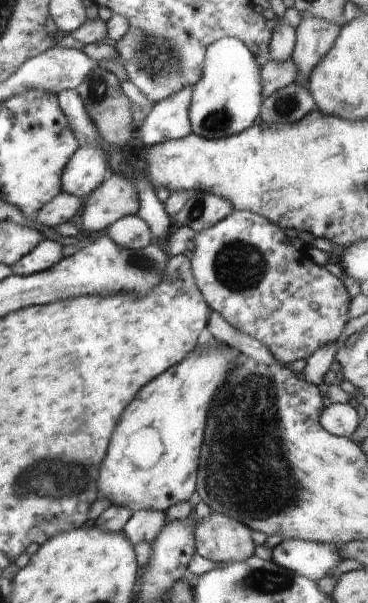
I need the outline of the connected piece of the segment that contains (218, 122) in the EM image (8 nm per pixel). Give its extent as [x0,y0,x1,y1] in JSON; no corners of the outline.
[189,37,262,140]

